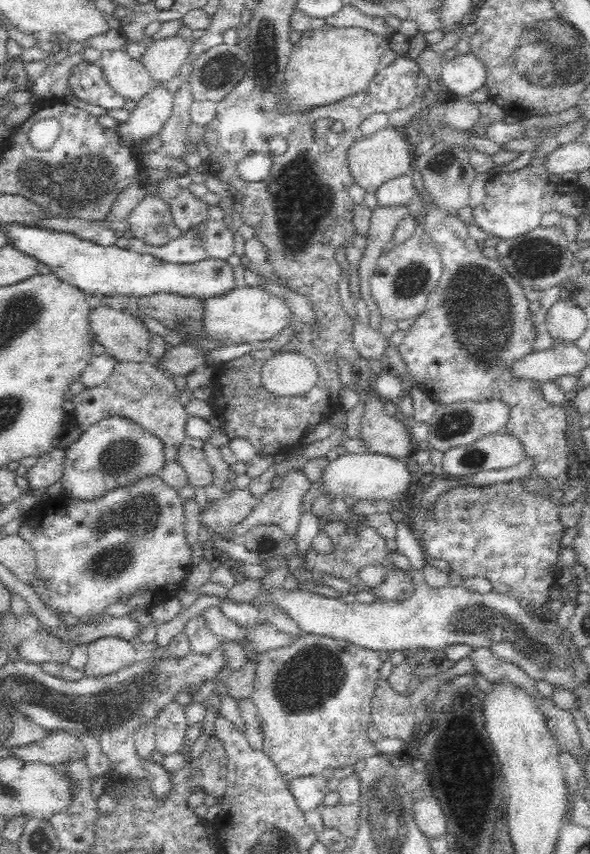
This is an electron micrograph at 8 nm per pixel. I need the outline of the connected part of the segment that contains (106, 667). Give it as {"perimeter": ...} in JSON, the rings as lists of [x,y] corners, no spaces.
{"perimeter":[[[116,636],[98,638],[87,644],[88,662],[83,670],[84,676],[107,675],[134,664],[133,641],[122,640]]]}

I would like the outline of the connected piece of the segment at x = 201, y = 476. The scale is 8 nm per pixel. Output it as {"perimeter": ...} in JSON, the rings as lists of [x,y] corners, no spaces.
{"perimeter":[[[187,442],[180,445],[174,455],[178,459],[178,463],[184,467],[187,482],[193,488],[199,489],[213,485],[214,471],[212,471],[212,465],[202,450],[198,450]]]}

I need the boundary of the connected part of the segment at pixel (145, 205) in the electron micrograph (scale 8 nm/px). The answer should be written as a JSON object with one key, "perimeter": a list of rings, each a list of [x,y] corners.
{"perimeter":[[[153,191],[136,206],[126,222],[132,236],[150,246],[162,246],[183,234],[168,204]]]}

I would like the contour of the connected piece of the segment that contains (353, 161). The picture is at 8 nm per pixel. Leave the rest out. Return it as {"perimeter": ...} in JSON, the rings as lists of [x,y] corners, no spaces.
{"perimeter":[[[390,126],[383,128],[350,146],[347,162],[351,177],[365,192],[375,193],[387,180],[406,175],[411,170],[414,164],[412,151],[404,132],[400,133]]]}

